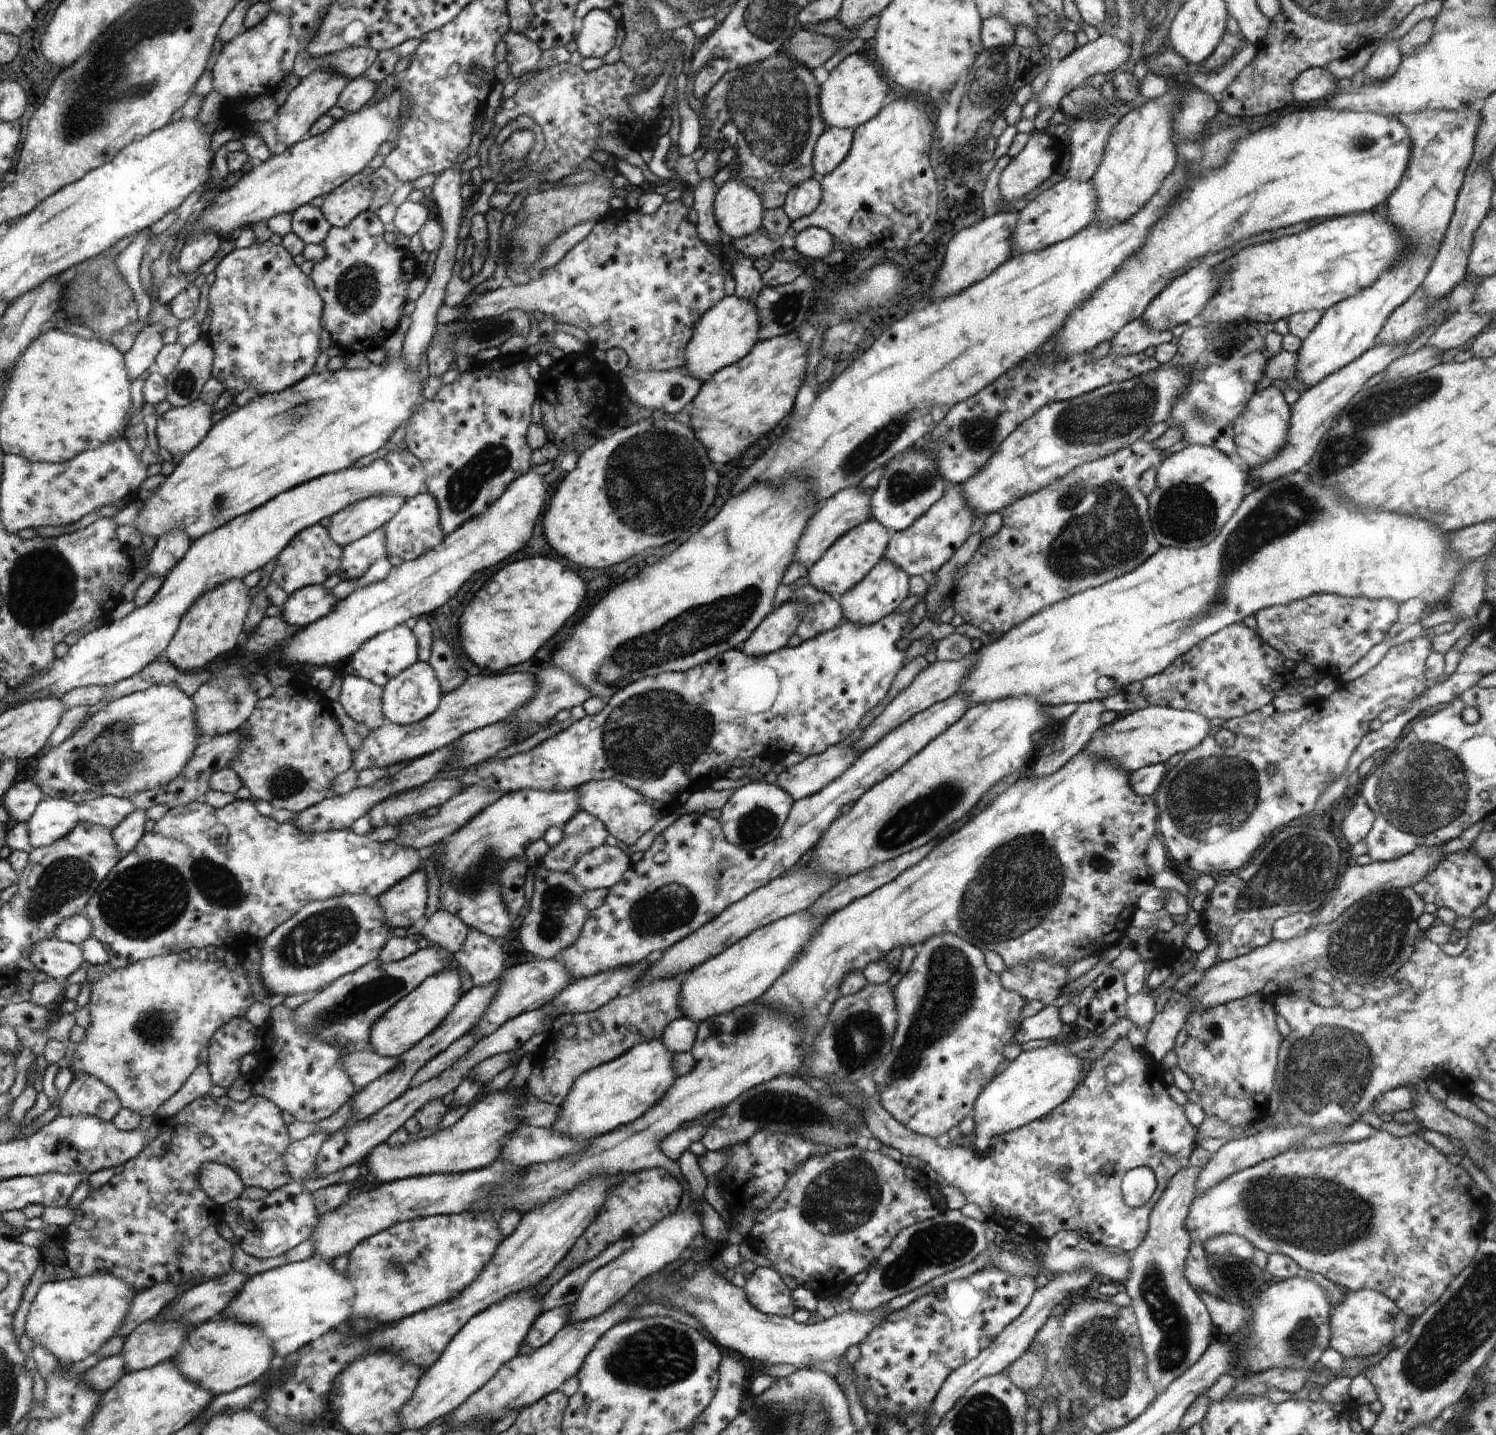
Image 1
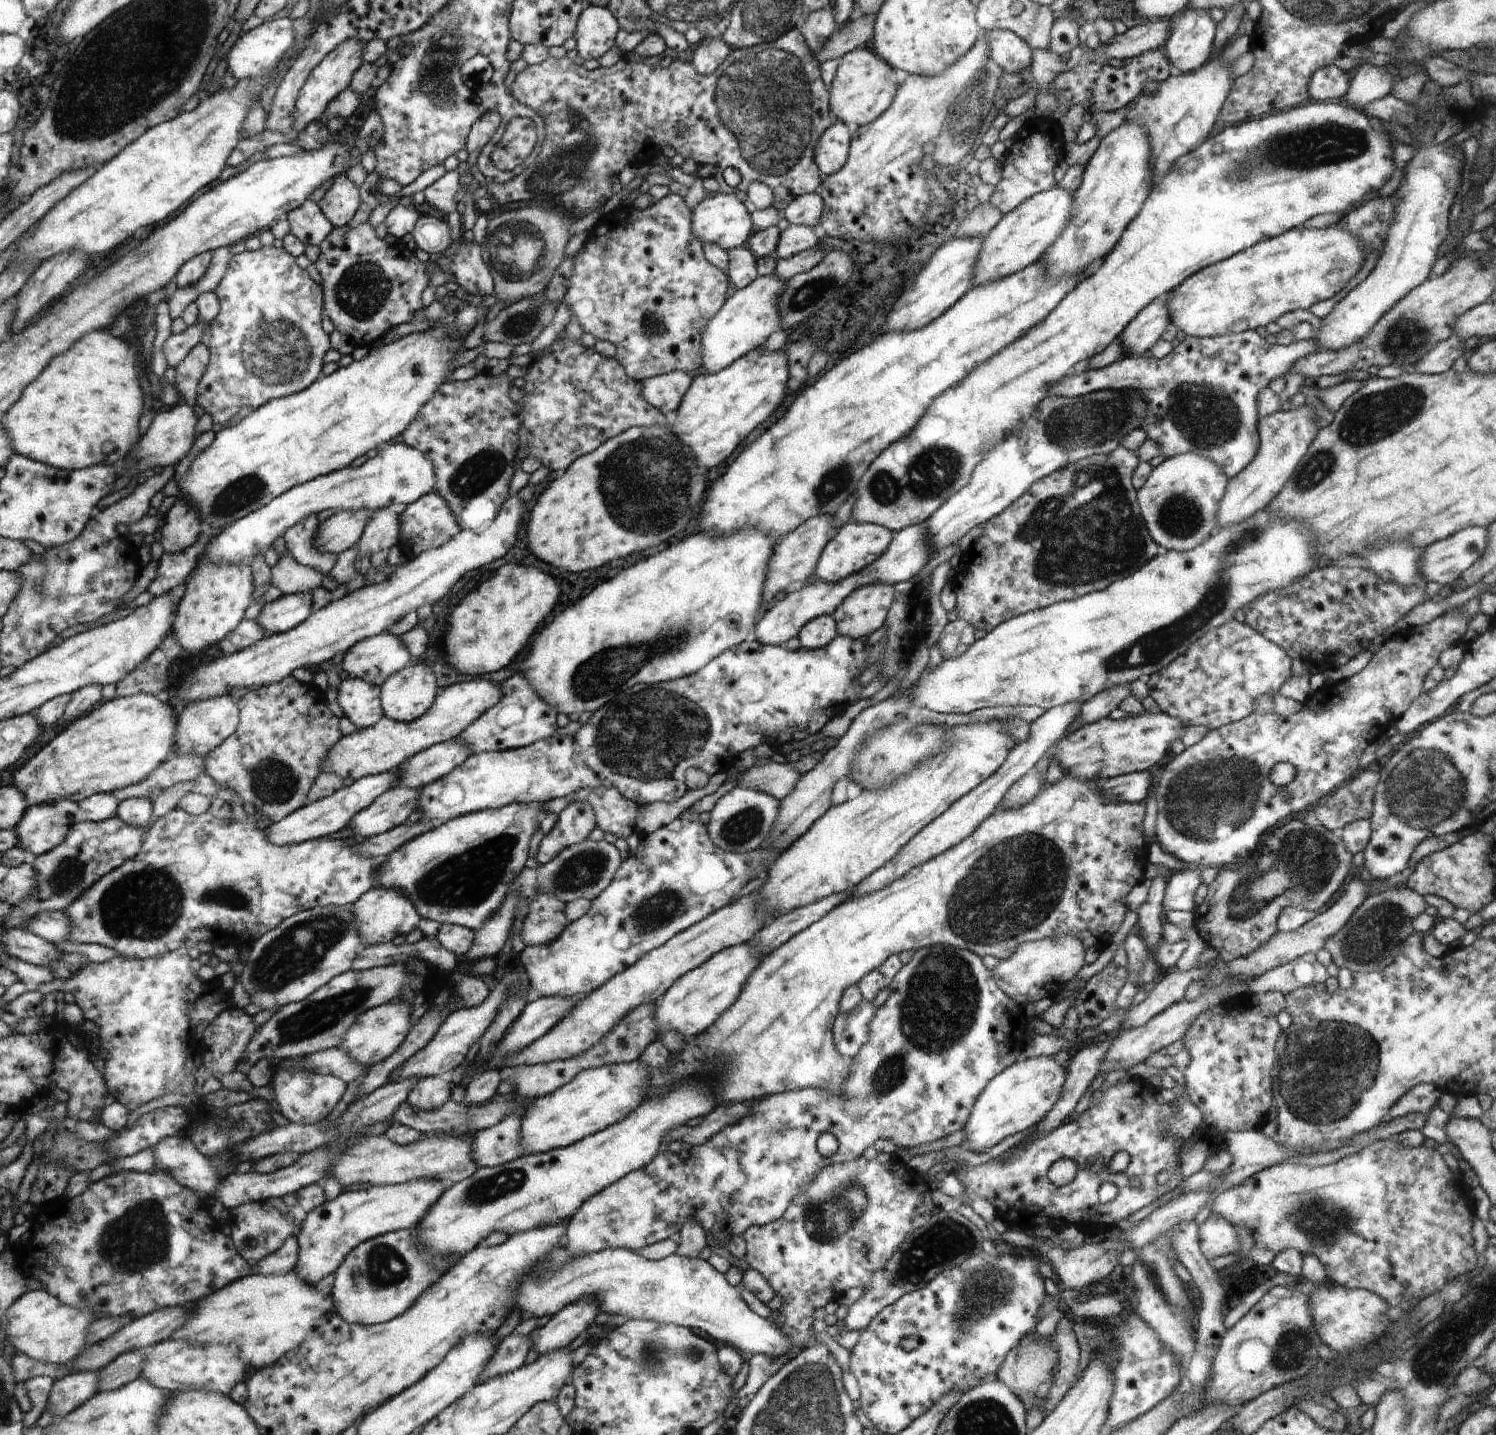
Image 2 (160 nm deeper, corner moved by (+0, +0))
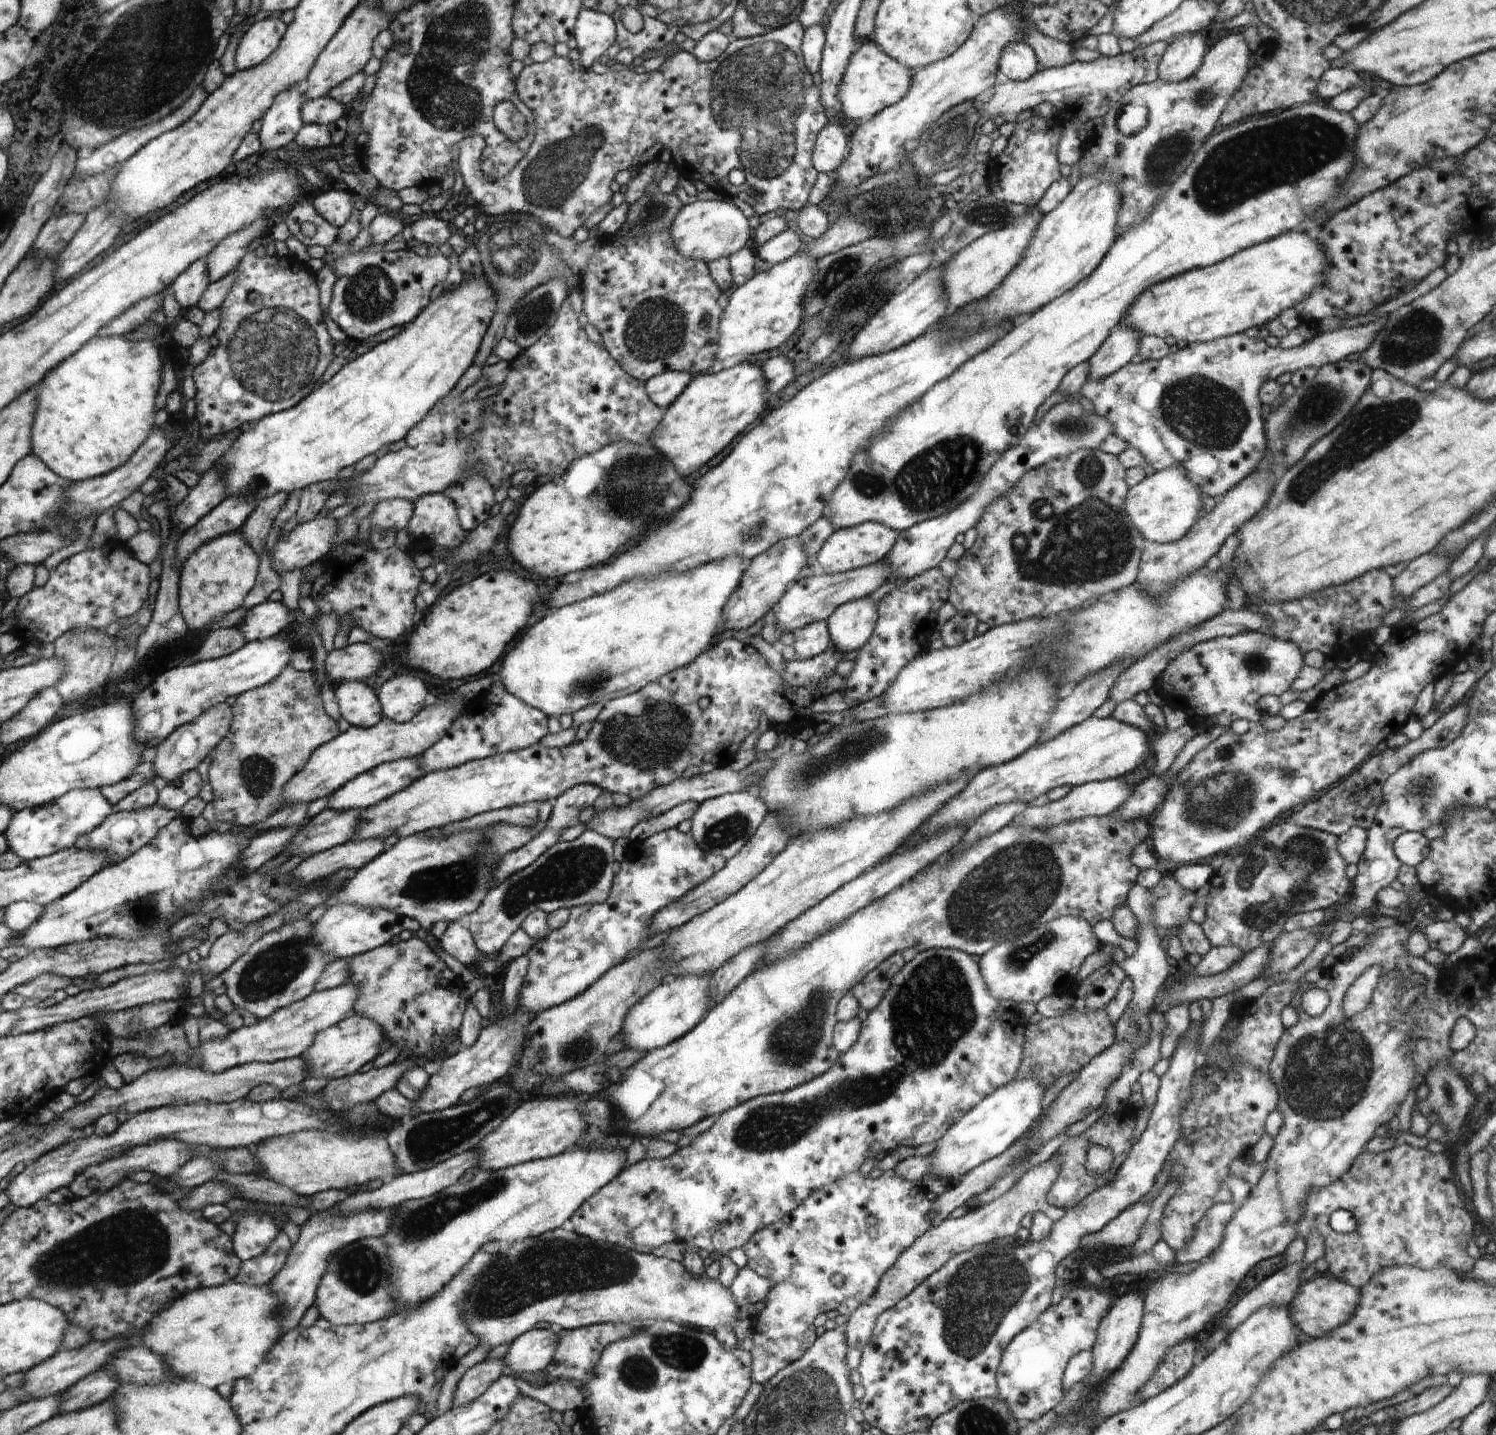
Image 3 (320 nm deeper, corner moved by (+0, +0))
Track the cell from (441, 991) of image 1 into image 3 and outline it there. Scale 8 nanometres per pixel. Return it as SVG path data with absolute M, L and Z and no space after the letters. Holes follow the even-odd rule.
M358 1014L346 1016L336 1026L318 1034L314 1038L314 1044L306 1050L303 1058L309 1069L308 1078L339 1079L370 1067L379 1055L380 1044L385 1038L384 1029L376 1021Z

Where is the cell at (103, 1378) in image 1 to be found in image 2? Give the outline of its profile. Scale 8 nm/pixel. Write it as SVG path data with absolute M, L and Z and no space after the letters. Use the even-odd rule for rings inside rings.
M74 1373L53 1382L46 1408L53 1418L64 1418L85 1400L98 1392L97 1374Z

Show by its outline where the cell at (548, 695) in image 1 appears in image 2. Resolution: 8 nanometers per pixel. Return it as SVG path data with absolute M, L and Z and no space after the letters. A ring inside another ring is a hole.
M514 674L508 680L500 682L500 686L501 692L504 693L500 702L490 707L476 722L470 723L464 732L454 739L469 747L469 752L472 754L525 747L550 738L557 732L556 709L535 694L532 685L523 674Z

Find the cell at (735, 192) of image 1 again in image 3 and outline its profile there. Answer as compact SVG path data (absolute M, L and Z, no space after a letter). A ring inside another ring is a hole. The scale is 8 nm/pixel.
M728 200L703 201L688 203L678 212L669 230L674 236L676 248L682 256L692 260L700 260L708 264L710 261L736 255L747 244L751 244L749 219L734 202Z

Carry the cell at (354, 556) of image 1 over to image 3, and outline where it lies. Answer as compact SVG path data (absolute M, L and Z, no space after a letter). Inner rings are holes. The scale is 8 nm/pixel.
M403 498L384 499L378 501L372 512L371 526L393 528L398 532L407 526L412 518L413 503Z

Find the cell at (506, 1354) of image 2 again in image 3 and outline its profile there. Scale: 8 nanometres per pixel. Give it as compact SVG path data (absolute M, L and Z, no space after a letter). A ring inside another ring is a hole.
M502 1358L495 1361L482 1361L468 1368L454 1390L451 1408L465 1407L482 1396L490 1385L498 1380L504 1366L505 1361Z

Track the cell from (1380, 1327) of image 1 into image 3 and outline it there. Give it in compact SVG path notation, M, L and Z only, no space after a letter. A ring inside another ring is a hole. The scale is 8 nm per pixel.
M1317 1275L1300 1284L1299 1290L1286 1308L1296 1328L1313 1339L1331 1333L1345 1323L1353 1316L1360 1299L1359 1290L1351 1284L1334 1277Z

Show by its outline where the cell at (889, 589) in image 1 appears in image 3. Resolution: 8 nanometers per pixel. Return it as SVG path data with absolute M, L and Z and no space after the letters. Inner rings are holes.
M869 596L841 604L825 620L832 646L842 654L860 650L870 640L877 618L877 602Z

